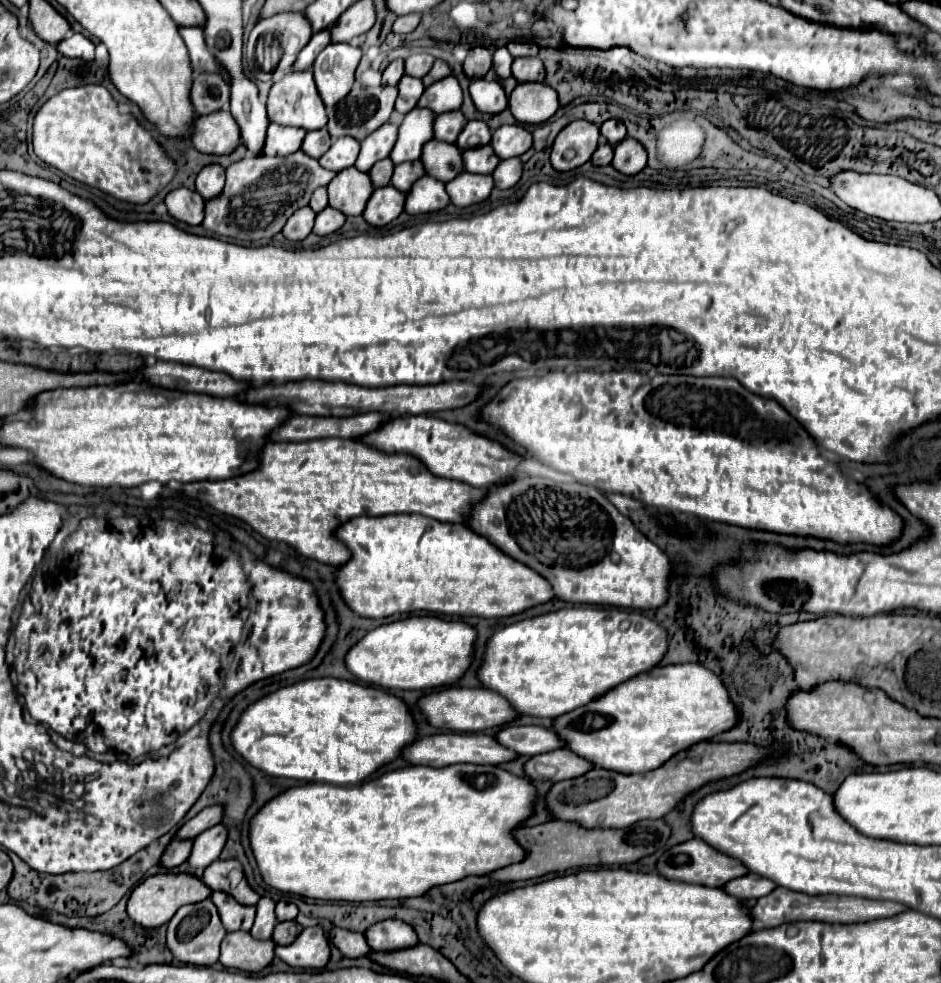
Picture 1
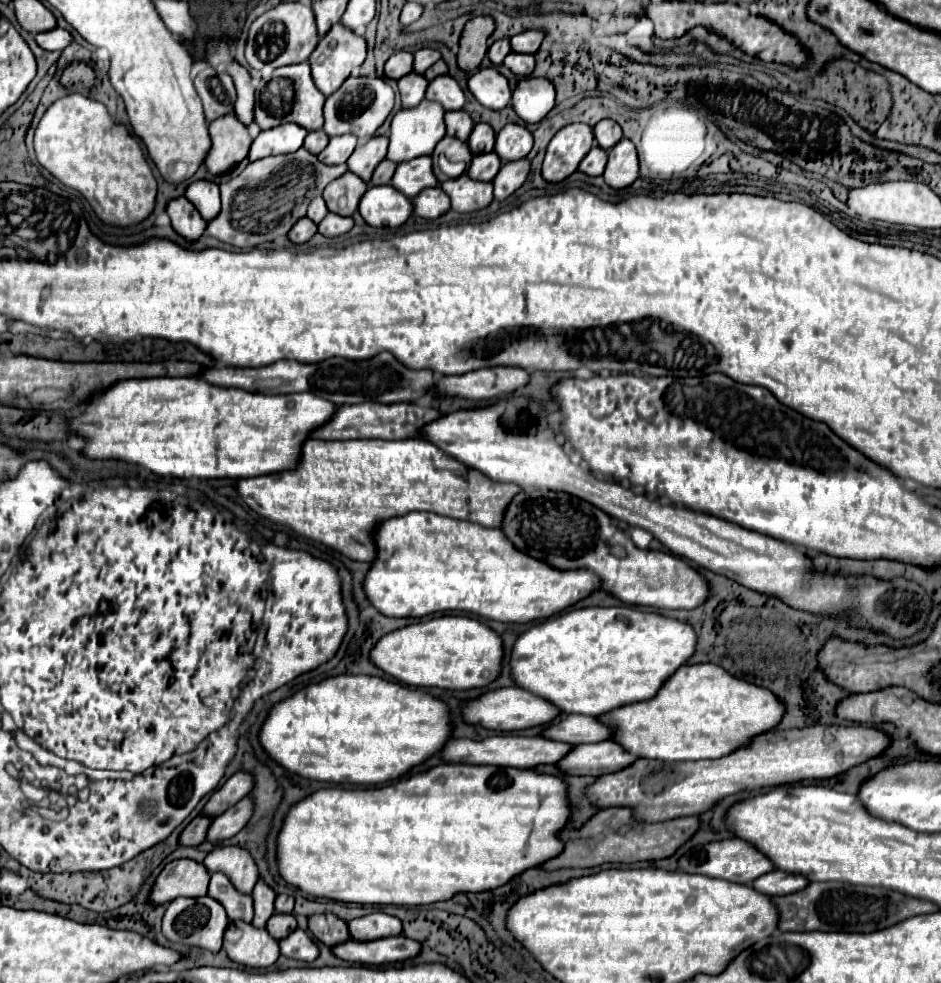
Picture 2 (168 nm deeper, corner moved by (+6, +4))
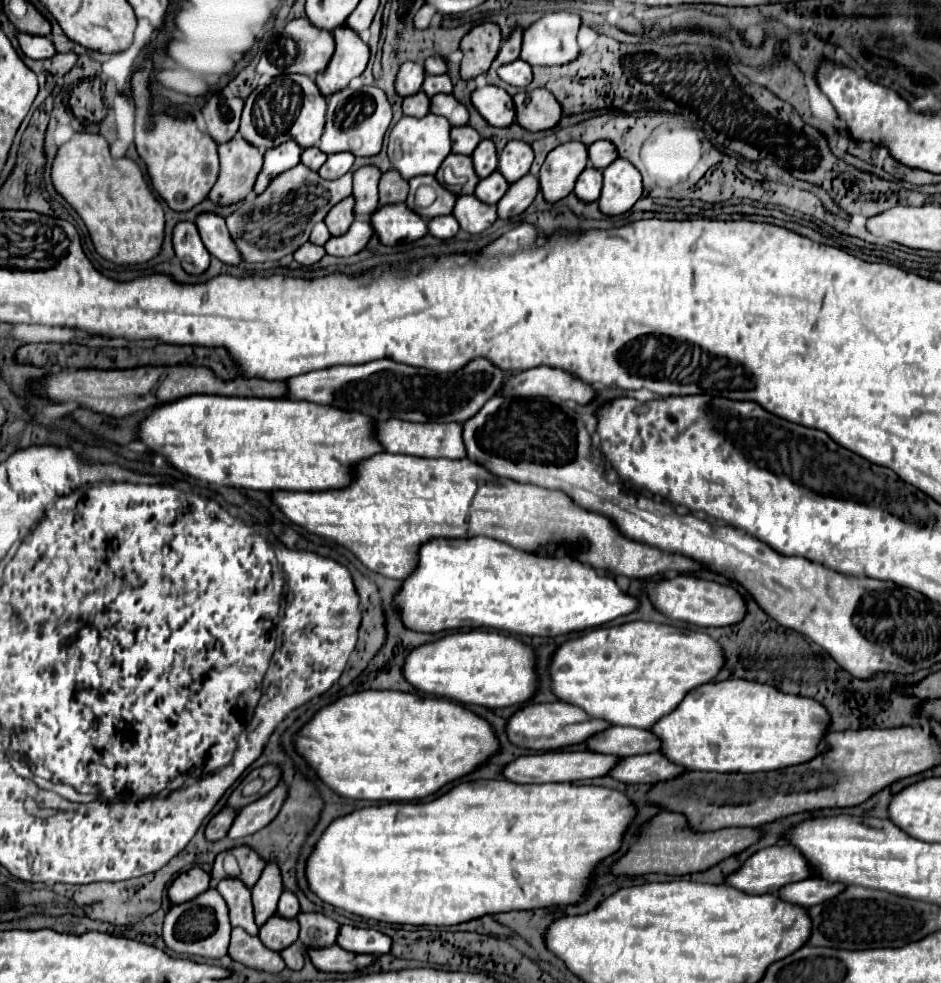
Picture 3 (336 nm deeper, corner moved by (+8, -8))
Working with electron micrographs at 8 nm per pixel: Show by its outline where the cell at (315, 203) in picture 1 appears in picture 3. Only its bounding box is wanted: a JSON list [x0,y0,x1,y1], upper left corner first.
[310,222,330,244]

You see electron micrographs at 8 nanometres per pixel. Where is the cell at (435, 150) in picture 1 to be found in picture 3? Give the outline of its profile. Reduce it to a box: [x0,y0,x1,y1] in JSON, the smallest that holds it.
[436,154,480,194]

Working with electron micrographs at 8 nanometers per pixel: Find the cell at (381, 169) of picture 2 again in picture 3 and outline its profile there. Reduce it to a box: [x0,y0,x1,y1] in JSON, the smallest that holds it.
[380,170,408,204]

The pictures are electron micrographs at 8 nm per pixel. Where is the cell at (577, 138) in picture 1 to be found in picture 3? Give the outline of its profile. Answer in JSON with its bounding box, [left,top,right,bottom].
[540,142,588,202]

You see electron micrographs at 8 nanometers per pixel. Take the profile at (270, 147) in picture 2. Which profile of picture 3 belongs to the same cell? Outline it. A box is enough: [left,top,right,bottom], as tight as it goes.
[254,142,302,192]

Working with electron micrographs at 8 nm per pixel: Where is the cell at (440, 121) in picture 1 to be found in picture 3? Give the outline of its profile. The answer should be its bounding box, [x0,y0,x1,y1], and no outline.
[450,124,480,154]

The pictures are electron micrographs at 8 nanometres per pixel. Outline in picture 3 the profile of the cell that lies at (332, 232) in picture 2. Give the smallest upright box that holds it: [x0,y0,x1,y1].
[324,216,374,256]

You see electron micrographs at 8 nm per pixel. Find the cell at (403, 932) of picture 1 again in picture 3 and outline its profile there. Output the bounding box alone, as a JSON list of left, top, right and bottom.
[338,926,392,954]

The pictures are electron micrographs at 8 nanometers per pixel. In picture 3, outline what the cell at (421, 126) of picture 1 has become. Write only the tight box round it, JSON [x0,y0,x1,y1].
[388,114,450,178]

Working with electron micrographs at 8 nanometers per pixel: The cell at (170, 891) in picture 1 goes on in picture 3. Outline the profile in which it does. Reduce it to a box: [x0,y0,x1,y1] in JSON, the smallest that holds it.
[168,868,210,904]

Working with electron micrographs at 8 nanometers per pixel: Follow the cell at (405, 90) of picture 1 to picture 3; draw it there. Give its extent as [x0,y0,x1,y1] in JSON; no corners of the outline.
[402,92,430,118]

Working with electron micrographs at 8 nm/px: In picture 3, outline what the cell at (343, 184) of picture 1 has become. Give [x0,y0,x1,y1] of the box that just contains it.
[324,196,354,236]

